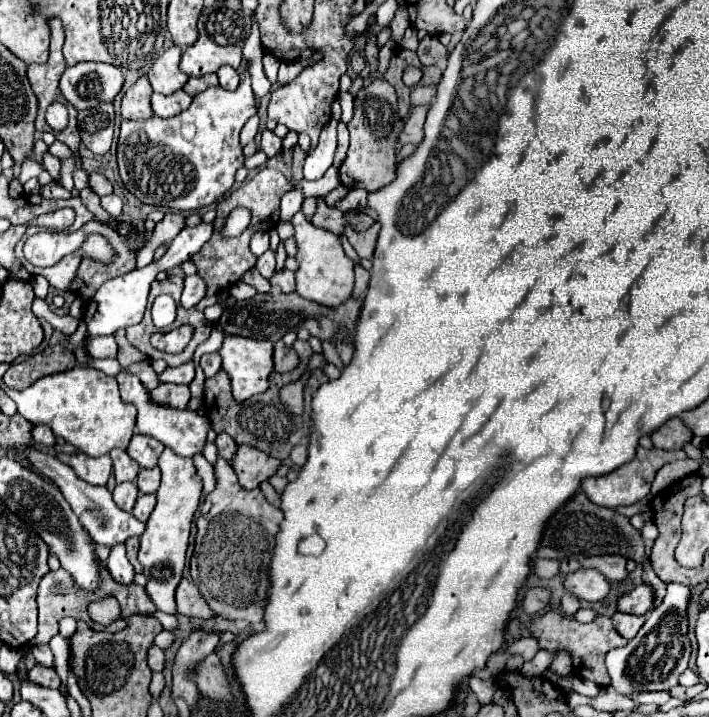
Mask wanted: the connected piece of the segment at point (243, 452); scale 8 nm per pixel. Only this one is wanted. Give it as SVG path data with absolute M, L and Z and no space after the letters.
M238 445L230 465L236 471L240 485L244 489L254 489L254 487L258 487L260 481L274 475L280 461L274 457L268 457L266 453L262 453L260 449L254 449L250 445Z

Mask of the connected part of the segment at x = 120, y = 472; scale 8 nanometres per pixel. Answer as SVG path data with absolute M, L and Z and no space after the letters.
M112 449L110 457L114 461L114 477L116 477L118 483L136 479L136 475L140 471L140 465L124 449Z

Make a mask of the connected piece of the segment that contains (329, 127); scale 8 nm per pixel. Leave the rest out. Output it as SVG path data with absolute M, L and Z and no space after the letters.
M330 119L322 133L320 133L320 143L314 149L314 153L310 153L306 157L304 163L304 179L318 179L320 175L326 173L326 169L332 165L332 157L336 151L336 119Z

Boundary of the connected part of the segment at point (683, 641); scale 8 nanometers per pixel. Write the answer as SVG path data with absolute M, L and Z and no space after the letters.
M668 585L666 597L656 605L642 629L624 647L610 649L606 655L606 667L610 673L610 687L620 695L630 697L636 691L666 691L678 685L678 677L688 669L692 645L688 639L688 603L692 589L686 585Z

